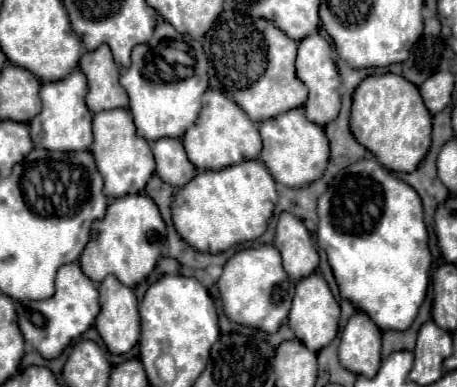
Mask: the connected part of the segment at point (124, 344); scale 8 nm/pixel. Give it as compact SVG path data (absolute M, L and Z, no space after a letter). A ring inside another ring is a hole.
M105 277L105 281L99 283L99 301L101 301L101 313L97 315L95 327L101 339L105 341L111 353L117 355L127 353L139 341L139 311L137 311L137 297L133 289L125 287L117 277Z

